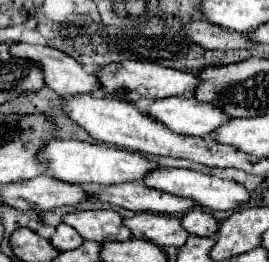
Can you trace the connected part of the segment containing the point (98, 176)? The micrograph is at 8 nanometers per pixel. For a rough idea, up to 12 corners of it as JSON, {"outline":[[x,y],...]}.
{"outline":[[51,141],[51,177],[77,185],[141,181],[159,167],[103,143]]}

